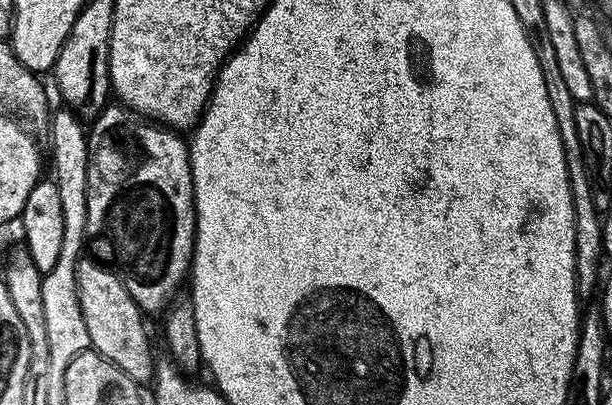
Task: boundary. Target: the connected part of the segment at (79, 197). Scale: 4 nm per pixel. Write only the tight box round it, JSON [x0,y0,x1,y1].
[42,107,92,379]

